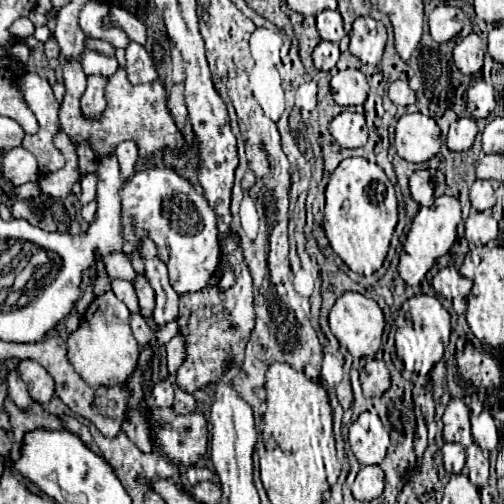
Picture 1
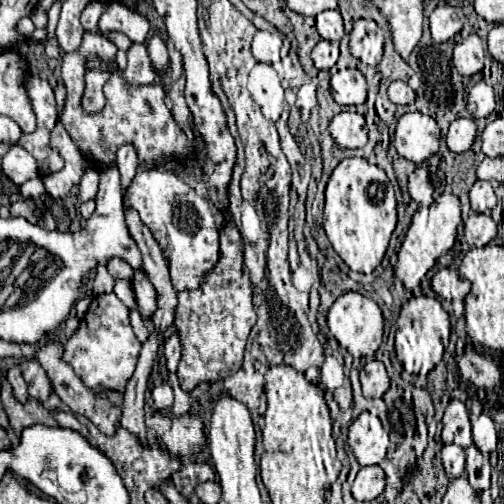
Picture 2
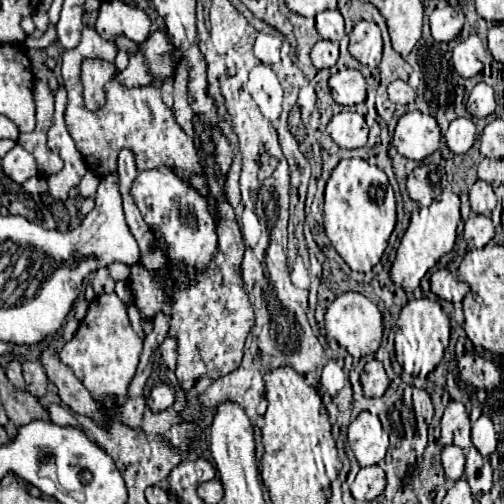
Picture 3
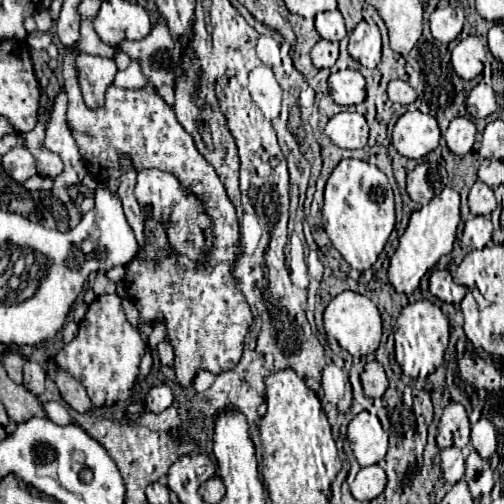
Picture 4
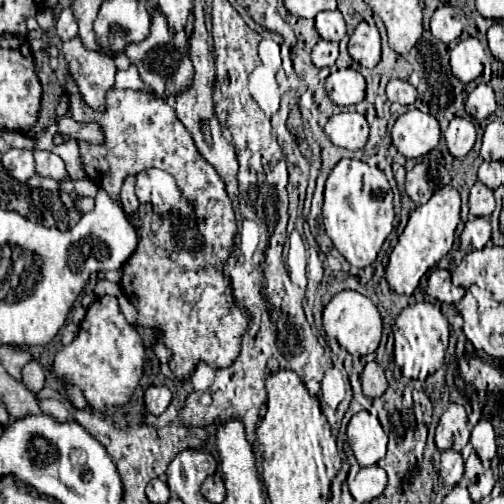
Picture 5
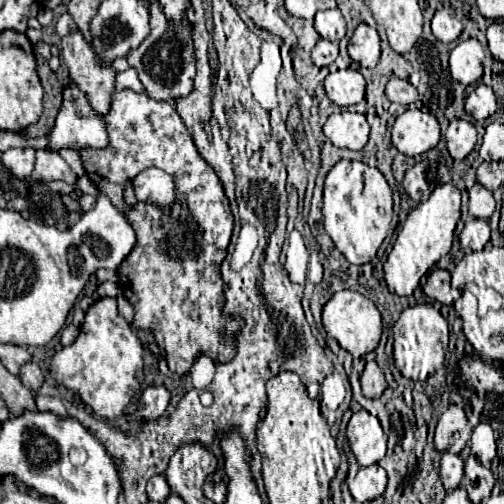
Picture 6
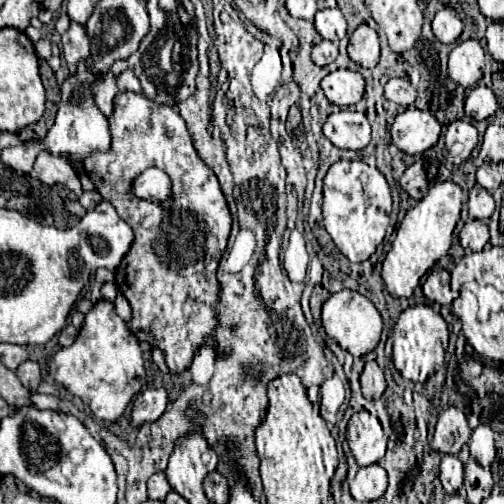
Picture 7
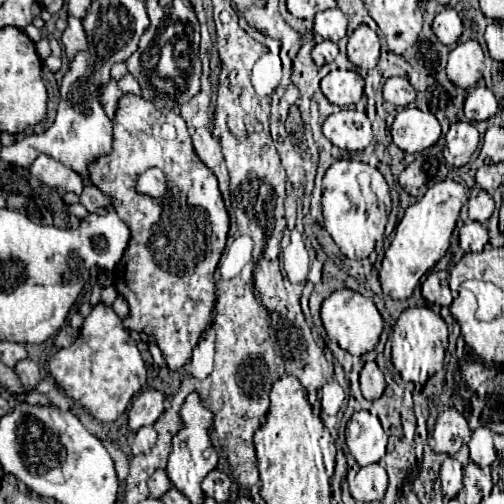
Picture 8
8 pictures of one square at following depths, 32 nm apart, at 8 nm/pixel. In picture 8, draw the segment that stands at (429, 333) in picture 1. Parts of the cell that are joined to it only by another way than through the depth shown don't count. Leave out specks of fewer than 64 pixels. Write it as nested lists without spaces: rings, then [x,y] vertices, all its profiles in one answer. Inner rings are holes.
[[[428,306],[408,308],[400,314],[394,332],[392,332],[392,364],[404,380],[414,384],[424,384],[444,366],[444,357],[448,348],[448,326],[440,314]]]

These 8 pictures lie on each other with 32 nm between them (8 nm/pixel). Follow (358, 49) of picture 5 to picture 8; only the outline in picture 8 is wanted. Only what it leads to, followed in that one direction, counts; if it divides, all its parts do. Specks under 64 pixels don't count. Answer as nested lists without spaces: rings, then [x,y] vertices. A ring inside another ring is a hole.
[[[366,24],[358,26],[348,38],[348,58],[358,68],[374,68],[380,58],[378,34]]]

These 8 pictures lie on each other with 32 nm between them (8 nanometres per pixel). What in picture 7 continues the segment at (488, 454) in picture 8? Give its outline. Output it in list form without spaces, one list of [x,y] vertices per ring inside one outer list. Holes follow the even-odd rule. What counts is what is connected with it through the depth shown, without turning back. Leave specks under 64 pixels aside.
[[[480,424],[474,428],[472,438],[470,438],[470,456],[476,458],[476,462],[484,468],[488,468],[496,456],[496,446],[494,446],[494,432],[488,424]]]

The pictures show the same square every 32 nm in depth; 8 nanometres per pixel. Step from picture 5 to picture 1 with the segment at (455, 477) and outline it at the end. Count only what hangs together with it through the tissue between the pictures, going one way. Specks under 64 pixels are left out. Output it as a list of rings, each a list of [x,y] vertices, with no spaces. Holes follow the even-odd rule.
[[[446,442],[442,448],[442,456],[444,456],[444,468],[450,474],[456,474],[464,468],[466,462],[466,450],[460,442]]]

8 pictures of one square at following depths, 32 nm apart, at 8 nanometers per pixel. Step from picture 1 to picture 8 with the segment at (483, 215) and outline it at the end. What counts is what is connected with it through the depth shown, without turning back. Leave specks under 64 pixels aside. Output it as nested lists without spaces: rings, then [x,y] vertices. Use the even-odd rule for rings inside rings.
[[[468,220],[460,230],[460,246],[464,252],[480,252],[488,242],[488,228],[480,222]]]

